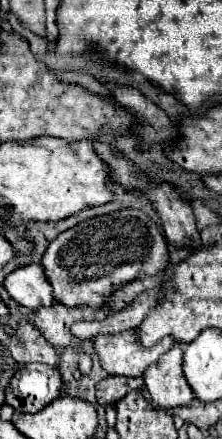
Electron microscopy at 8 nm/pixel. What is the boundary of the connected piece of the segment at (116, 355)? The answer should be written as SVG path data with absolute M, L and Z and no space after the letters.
M126 331L120 335L98 335L92 339L92 345L100 359L100 367L108 375L140 377L148 365L158 361L158 357L174 345L174 339L164 337L154 349L146 349L138 345L136 331Z

